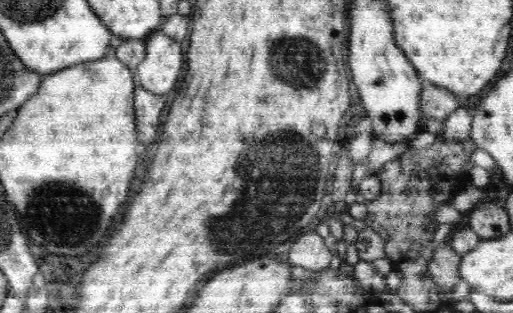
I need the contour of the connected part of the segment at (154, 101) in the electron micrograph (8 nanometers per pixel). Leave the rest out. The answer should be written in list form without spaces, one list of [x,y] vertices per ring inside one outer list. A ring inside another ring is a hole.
[[[136,86],[135,88],[135,121],[136,130],[138,132],[138,140],[140,144],[148,146],[152,142],[158,140],[158,124],[160,124],[160,116],[166,108],[166,100],[160,96],[148,92],[145,88]]]

